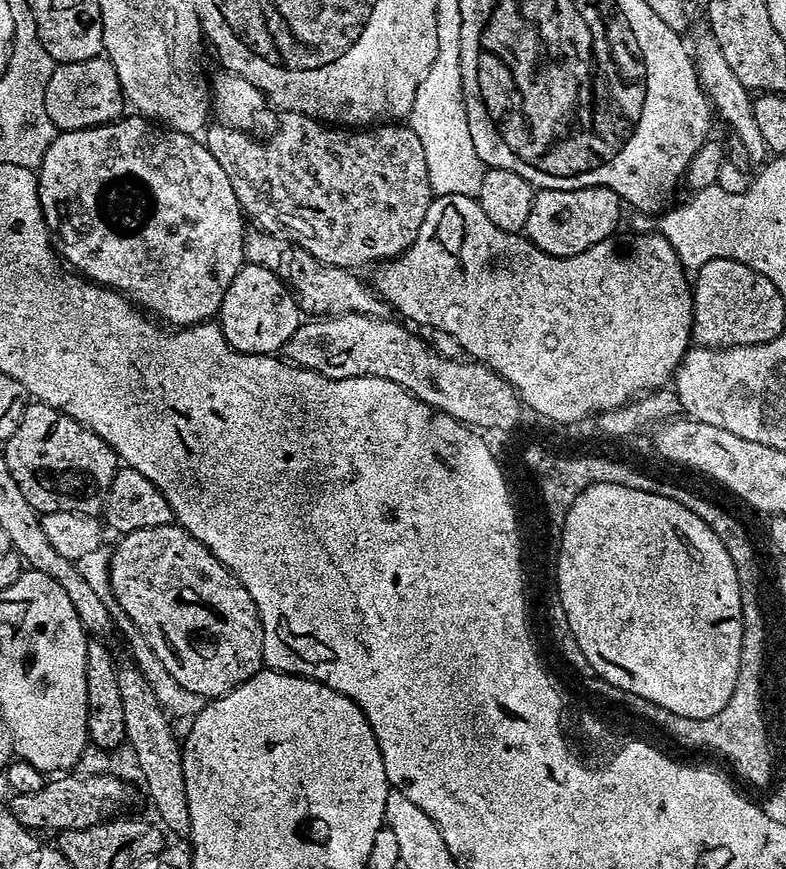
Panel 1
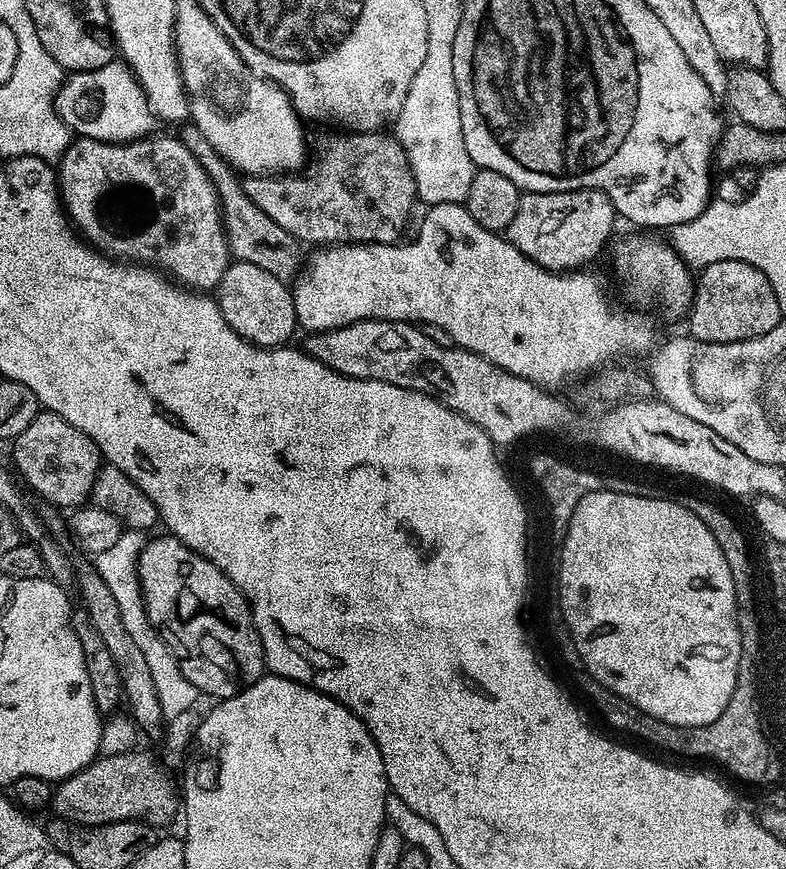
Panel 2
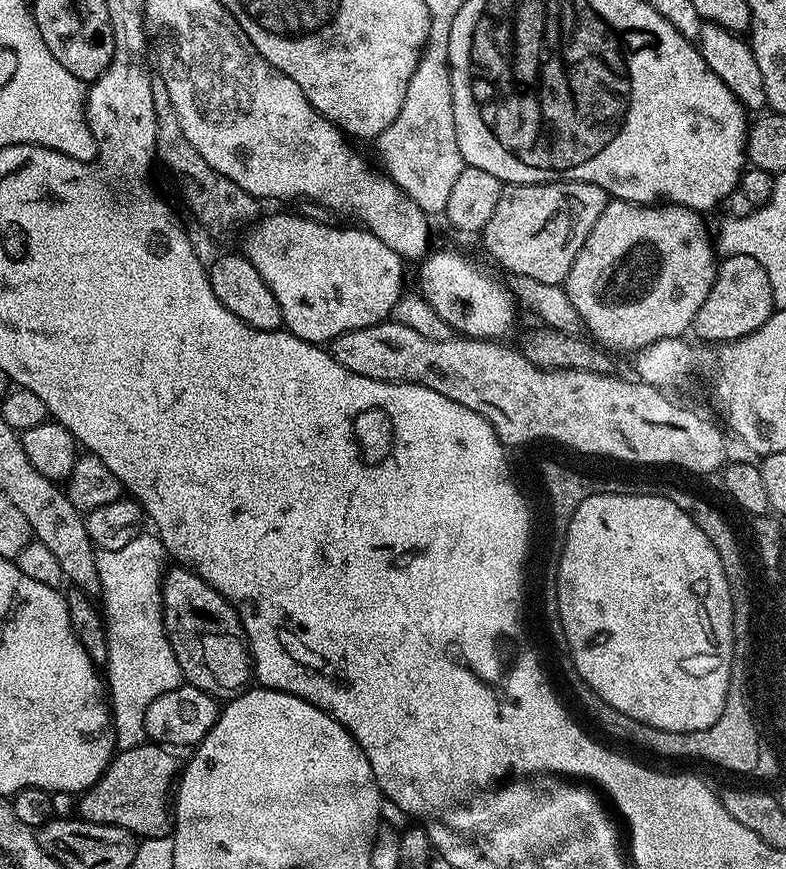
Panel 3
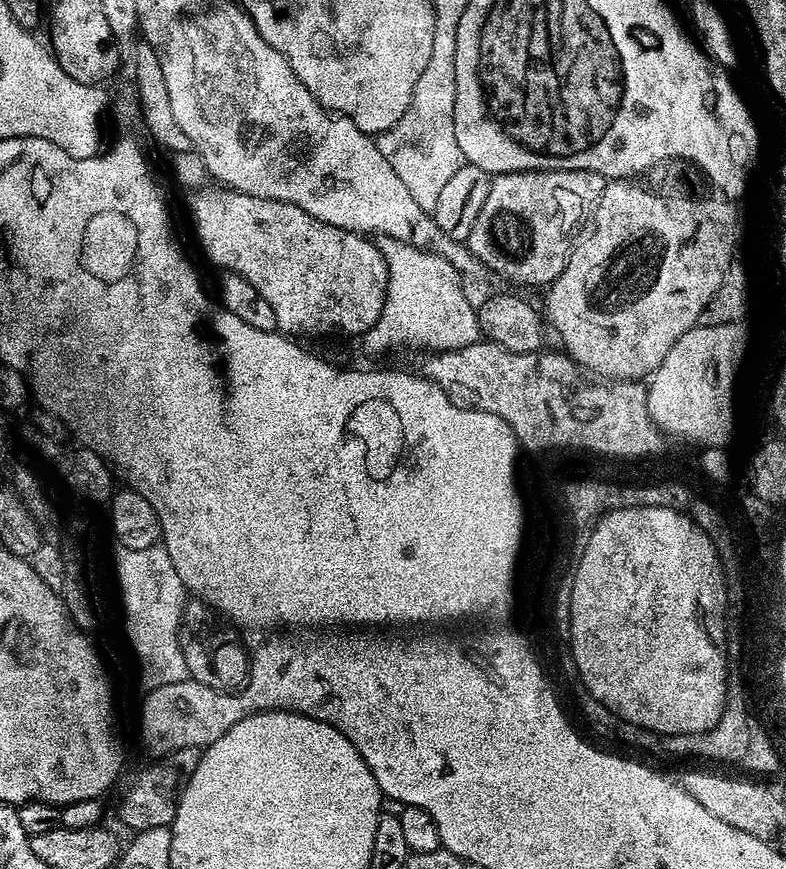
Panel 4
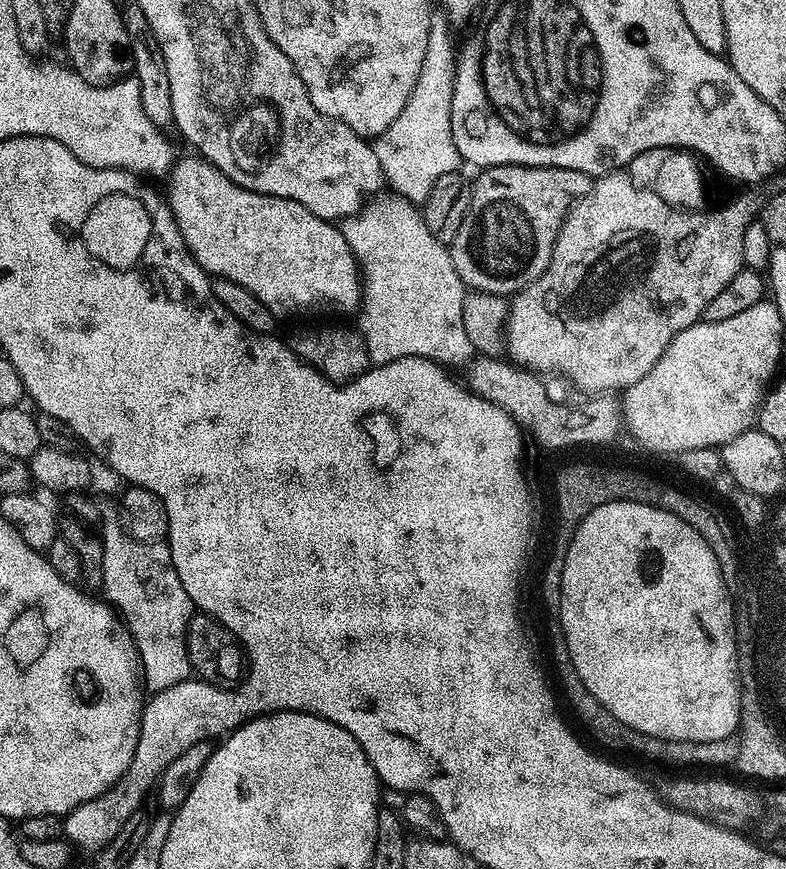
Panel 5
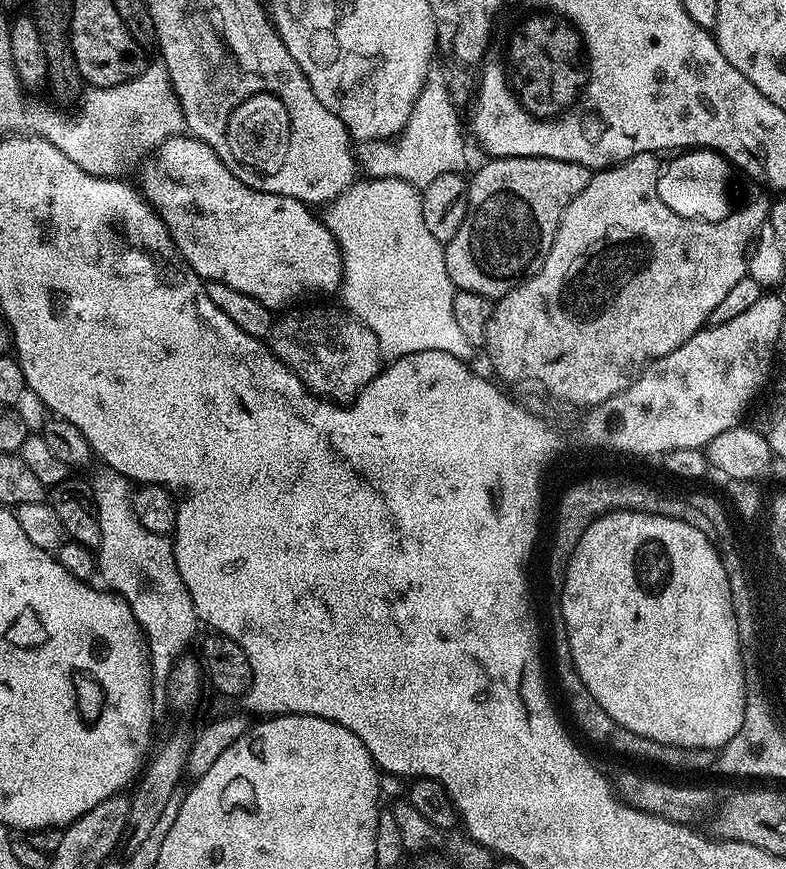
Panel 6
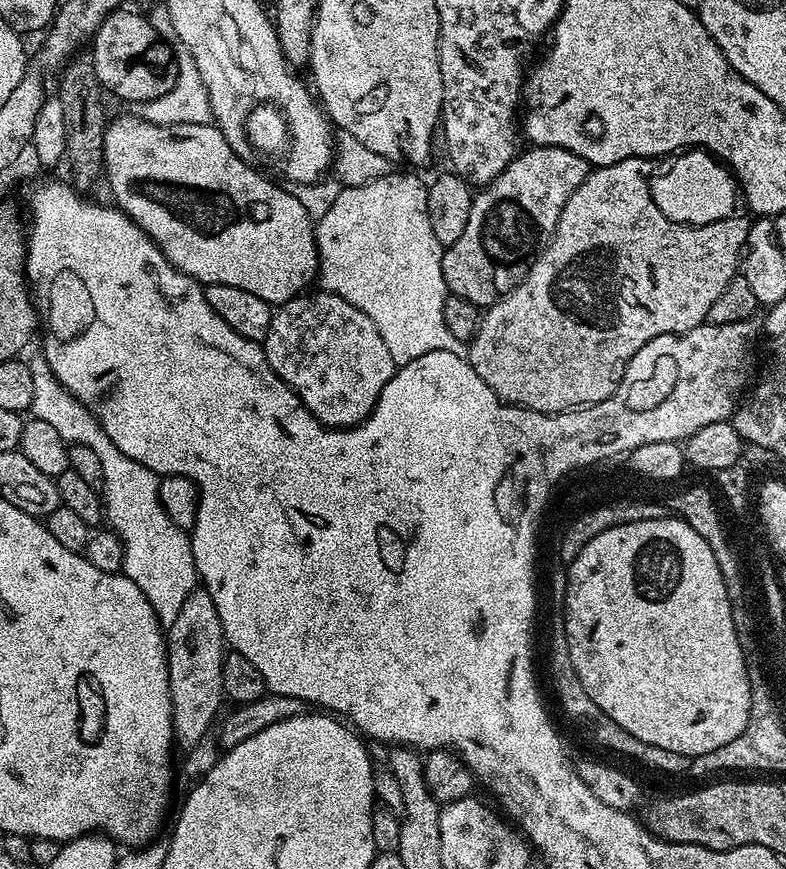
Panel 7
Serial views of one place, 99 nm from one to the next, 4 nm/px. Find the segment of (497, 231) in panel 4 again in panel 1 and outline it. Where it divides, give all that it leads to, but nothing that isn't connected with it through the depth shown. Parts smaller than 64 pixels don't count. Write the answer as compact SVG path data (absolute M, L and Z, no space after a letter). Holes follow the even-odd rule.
M579 188L578 190L539 189L532 197L530 216L524 232L538 250L548 256L577 256L590 246L609 239L620 224L622 201L609 188Z

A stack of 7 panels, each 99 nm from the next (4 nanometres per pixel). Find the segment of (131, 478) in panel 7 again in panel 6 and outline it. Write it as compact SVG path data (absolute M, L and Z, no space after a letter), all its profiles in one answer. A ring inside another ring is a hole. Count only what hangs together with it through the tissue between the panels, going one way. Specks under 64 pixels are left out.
M110 467L101 469L90 480L100 527L98 576L134 610L148 646L151 675L164 682L177 657L185 653L187 640L198 629L194 602L190 590L186 590L186 582L182 582L182 574L178 572L173 541L167 535L151 532L140 521L130 481Z

